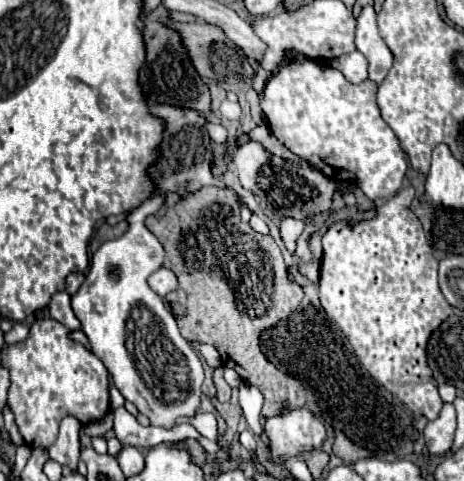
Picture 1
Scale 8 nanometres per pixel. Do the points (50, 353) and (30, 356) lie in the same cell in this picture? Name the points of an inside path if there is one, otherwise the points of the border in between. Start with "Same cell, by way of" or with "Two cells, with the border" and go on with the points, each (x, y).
Same cell, by way of (40, 356)

